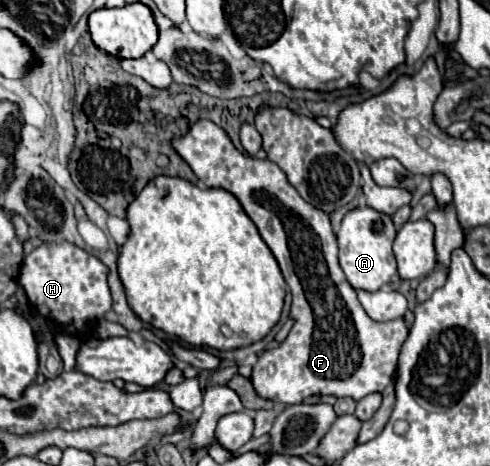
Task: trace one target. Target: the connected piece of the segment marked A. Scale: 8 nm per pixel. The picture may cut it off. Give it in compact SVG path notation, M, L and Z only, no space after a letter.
M358 207L344 215L340 231L338 231L338 247L340 247L340 267L354 289L378 291L386 283L390 283L392 275L396 275L396 259L392 253L392 241L396 237L394 223L388 215L378 213L370 207Z

